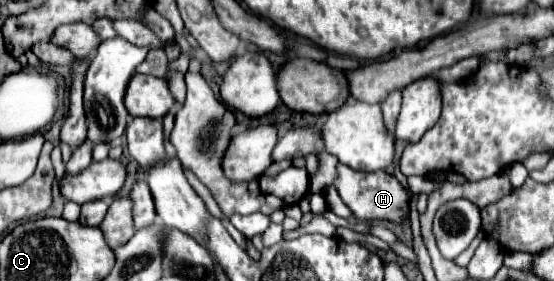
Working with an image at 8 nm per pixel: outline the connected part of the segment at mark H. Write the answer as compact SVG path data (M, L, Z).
M339 164L339 178L335 180L335 188L339 196L349 206L349 210L361 220L389 220L399 222L407 210L407 190L399 184L399 180L385 170L375 172L359 172L345 164Z

